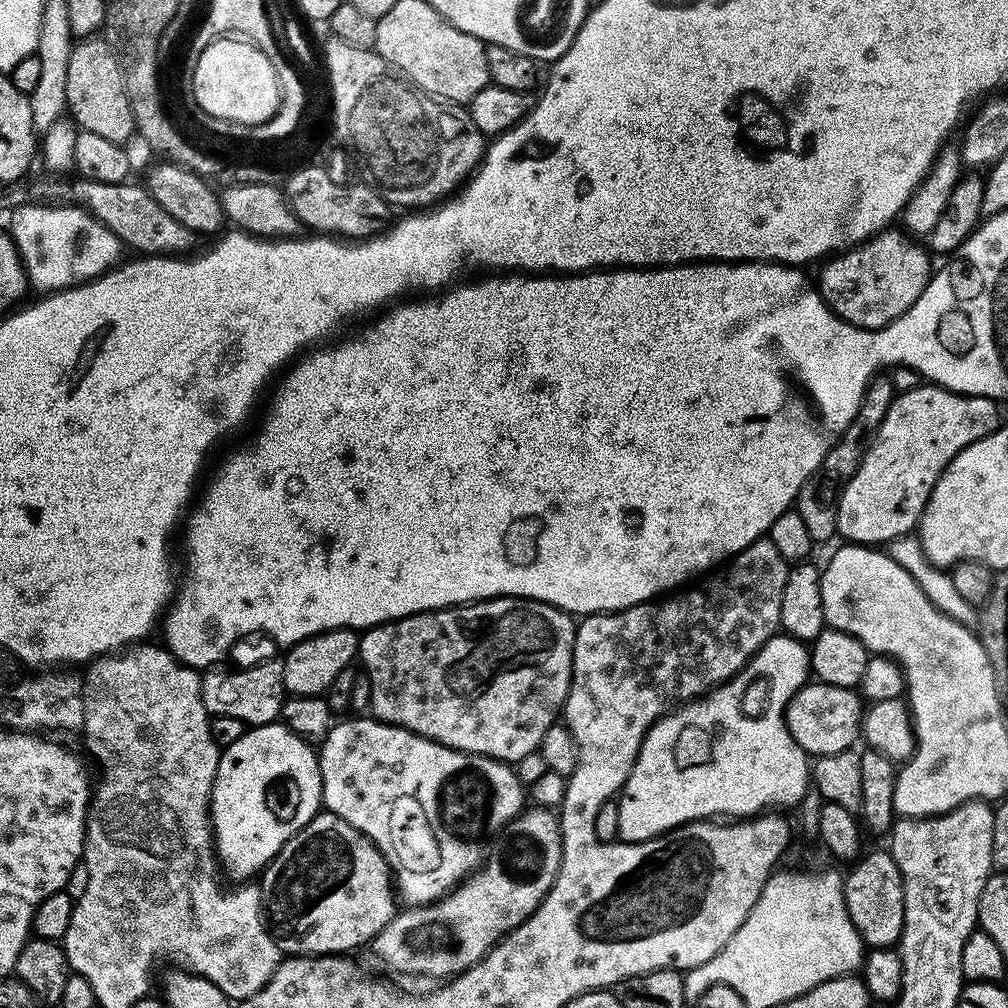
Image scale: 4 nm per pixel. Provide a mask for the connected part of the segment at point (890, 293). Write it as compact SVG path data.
M889 226L864 243L854 248L846 248L843 252L833 255L823 265L825 268L820 272L818 291L820 297L827 302L828 309L845 324L873 330L885 328L887 324L894 322L902 314L906 314L906 310L910 310L910 306L918 302L922 290L926 290L929 280L934 275L931 259L933 260L933 257L923 243L917 242L908 232L899 227L896 229L896 226Z

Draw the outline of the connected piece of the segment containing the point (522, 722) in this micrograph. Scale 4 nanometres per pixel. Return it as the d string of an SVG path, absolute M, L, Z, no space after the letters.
M494 596L490 600L477 600L463 606L438 608L431 612L416 612L413 616L404 616L401 620L387 620L385 624L376 624L360 636L359 663L364 663L363 671L370 678L372 702L370 712L383 724L393 724L410 730L427 740L438 742L447 748L459 752L469 752L475 756L489 756L495 760L515 762L526 758L526 754L539 749L542 738L550 726L557 723L563 713L564 703L572 685L572 659L576 641L577 621L561 608L541 600L528 600L525 596Z

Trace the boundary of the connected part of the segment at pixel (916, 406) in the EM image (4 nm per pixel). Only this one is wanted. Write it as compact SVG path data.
M931 382L899 393L893 399L890 410L886 410L886 418L882 418L854 478L850 478L842 494L838 506L837 533L841 537L844 535L845 541L865 546L884 546L894 538L909 535L919 525L926 502L948 463L966 446L986 438L1000 427L1002 417L996 408L999 408L997 401L989 396L963 396L961 392L952 392Z

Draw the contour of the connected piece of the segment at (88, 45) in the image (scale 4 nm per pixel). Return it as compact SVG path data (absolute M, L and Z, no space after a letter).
M99 35L77 39L72 45L70 67L66 69L66 102L67 111L81 132L99 134L122 145L136 132L136 119L130 110L130 98L126 98L120 63L107 39Z

